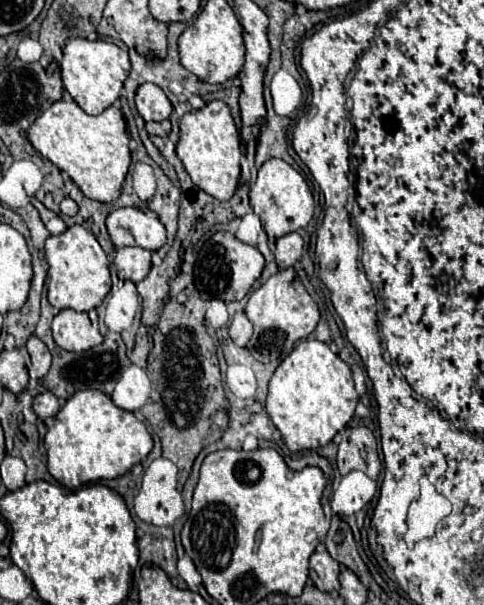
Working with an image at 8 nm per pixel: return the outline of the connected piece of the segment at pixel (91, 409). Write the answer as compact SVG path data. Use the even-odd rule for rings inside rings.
M84 389L82 393L74 393L58 415L48 421L44 447L50 475L60 485L76 489L92 481L116 479L136 463L142 463L152 451L152 437L134 413L118 409L102 391Z

